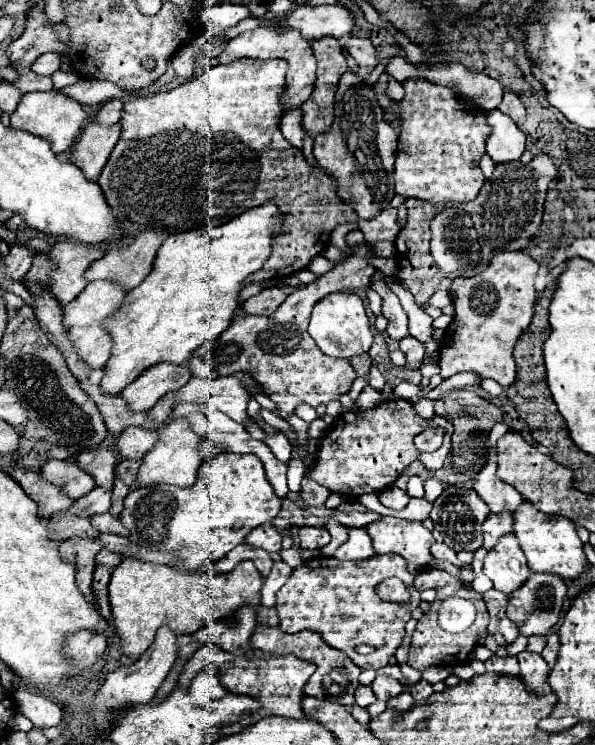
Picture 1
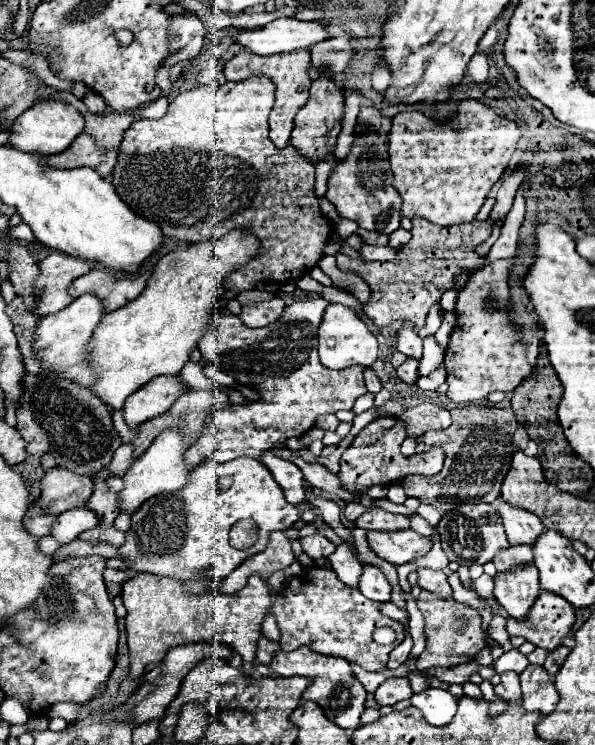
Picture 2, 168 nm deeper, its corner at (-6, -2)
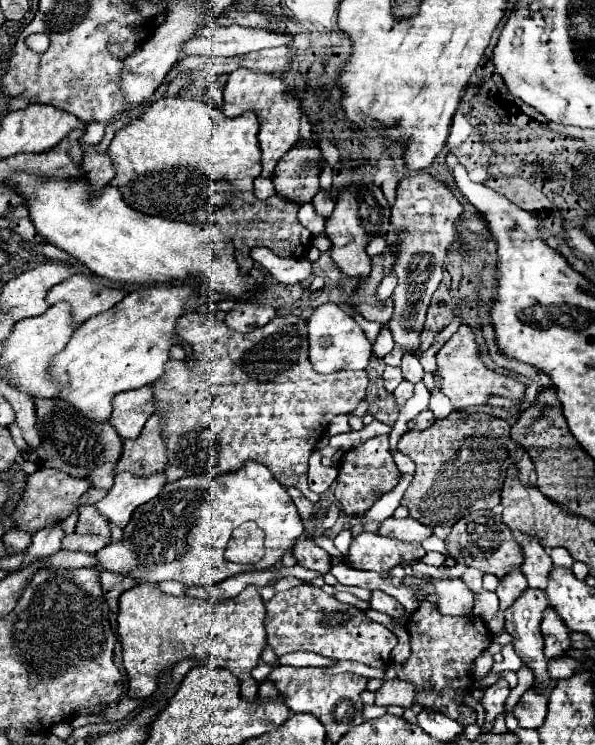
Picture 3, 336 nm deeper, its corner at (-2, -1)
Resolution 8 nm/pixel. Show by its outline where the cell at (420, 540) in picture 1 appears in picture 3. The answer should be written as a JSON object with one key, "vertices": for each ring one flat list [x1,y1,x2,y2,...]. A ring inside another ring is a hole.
{"vertices":[[360,533,352,539,348,553,342,555,342,561,354,569,388,573,396,565,424,557,424,553,426,551,420,543,404,543,378,533]]}

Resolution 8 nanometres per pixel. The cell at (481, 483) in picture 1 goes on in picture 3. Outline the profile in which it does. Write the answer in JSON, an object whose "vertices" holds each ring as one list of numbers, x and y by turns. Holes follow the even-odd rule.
{"vertices":[[522,537,520,545,522,545,522,553,524,553,522,573,528,579,528,587,546,591,546,587,548,587,548,575,550,575,550,569,552,569,550,555,532,537]]}

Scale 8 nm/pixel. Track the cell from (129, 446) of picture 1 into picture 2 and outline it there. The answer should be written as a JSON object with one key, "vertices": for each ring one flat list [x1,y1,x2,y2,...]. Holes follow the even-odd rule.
{"vertices":[[122,444,116,452,114,452,114,458,112,462,108,464,108,470,110,474,116,474,116,476,124,476,124,472,130,468,132,462,136,462,136,454,134,454,134,444]]}

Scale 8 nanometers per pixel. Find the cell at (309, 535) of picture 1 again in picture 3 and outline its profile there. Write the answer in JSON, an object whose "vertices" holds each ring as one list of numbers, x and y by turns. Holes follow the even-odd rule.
{"vertices":[[300,539,294,547,294,559,300,567,318,571,322,577,330,571,330,555,320,549,314,539]]}

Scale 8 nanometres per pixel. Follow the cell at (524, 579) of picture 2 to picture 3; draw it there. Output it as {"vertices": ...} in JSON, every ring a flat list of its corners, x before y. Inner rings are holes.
{"vertices":[[528,589,522,593,520,599,516,599,512,607,508,607,508,611,504,611,506,631,512,635,514,651,524,661,524,665,530,667,530,671,534,673,534,691,540,691,540,693,550,693,554,689,554,679,548,675,548,659,544,655,544,639,540,633,540,619,546,607,548,607,548,599,544,591]]}

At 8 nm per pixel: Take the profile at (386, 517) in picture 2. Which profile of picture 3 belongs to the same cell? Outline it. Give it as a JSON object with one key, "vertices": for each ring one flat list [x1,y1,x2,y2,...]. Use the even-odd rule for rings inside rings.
{"vertices":[[388,517,382,521,382,527,378,533,384,537,400,539,400,541,424,541,426,537,432,535,432,529,424,527,422,523,418,523,412,517,406,517,406,519]]}

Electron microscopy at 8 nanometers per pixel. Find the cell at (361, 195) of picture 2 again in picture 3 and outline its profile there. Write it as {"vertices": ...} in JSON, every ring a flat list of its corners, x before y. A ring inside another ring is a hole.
{"vertices":[[350,187,340,193,332,217,326,221,326,237,332,241,330,257,334,265,346,277,368,277,372,271,372,259,366,253,366,245,390,229,390,207,380,187]]}

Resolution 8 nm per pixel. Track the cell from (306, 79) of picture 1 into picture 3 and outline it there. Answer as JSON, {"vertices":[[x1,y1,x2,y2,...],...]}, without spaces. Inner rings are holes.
{"vertices":[[236,69,234,73,230,73,230,79,224,87,224,105,222,111,226,117,236,117,242,115,246,111,252,111,258,117,260,123,260,131,258,131,258,145,262,151,260,163,262,163,262,173,254,179,254,195,258,199,268,199,274,195,274,187,272,187,272,173,274,167,278,165,278,161,284,157,284,153,288,153,300,133,300,101,288,93,284,93,284,83,268,73,254,73,250,69]]}

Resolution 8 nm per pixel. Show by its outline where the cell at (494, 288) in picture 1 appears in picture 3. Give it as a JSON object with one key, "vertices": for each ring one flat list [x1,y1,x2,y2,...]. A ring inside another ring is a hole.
{"vertices":[[460,325,460,329,452,335,452,339,436,353,436,363,438,363,436,373,442,379,440,391,452,401,454,409,458,409,458,411,482,407,494,395,496,397,508,397,508,399,522,399,524,397,526,387,522,383,484,367,484,363,478,355,476,341,474,341,474,331,468,325]]}

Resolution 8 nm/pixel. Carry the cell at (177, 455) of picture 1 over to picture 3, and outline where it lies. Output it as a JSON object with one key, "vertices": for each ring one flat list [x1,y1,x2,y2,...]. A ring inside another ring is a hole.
{"vertices":[[118,473,114,477,112,489,100,501,96,501,94,507,108,523,126,527,134,509,154,499,162,491,164,483,166,483,164,473,150,477,134,477,132,473]]}

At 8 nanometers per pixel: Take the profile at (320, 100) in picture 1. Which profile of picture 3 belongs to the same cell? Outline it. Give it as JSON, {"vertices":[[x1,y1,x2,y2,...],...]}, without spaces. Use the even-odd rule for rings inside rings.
{"vertices":[[310,141,308,145,306,143,302,143,302,147,296,145,290,153,286,153,272,175,276,195,298,205,310,203,320,189,318,185,320,159,322,151]]}

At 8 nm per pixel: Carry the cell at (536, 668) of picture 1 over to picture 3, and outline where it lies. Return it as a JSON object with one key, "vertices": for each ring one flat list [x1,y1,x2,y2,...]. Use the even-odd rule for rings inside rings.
{"vertices":[[528,689,520,703,514,707,514,717,518,719,518,725,524,729,538,729,546,719,546,701,546,695,538,695]]}

